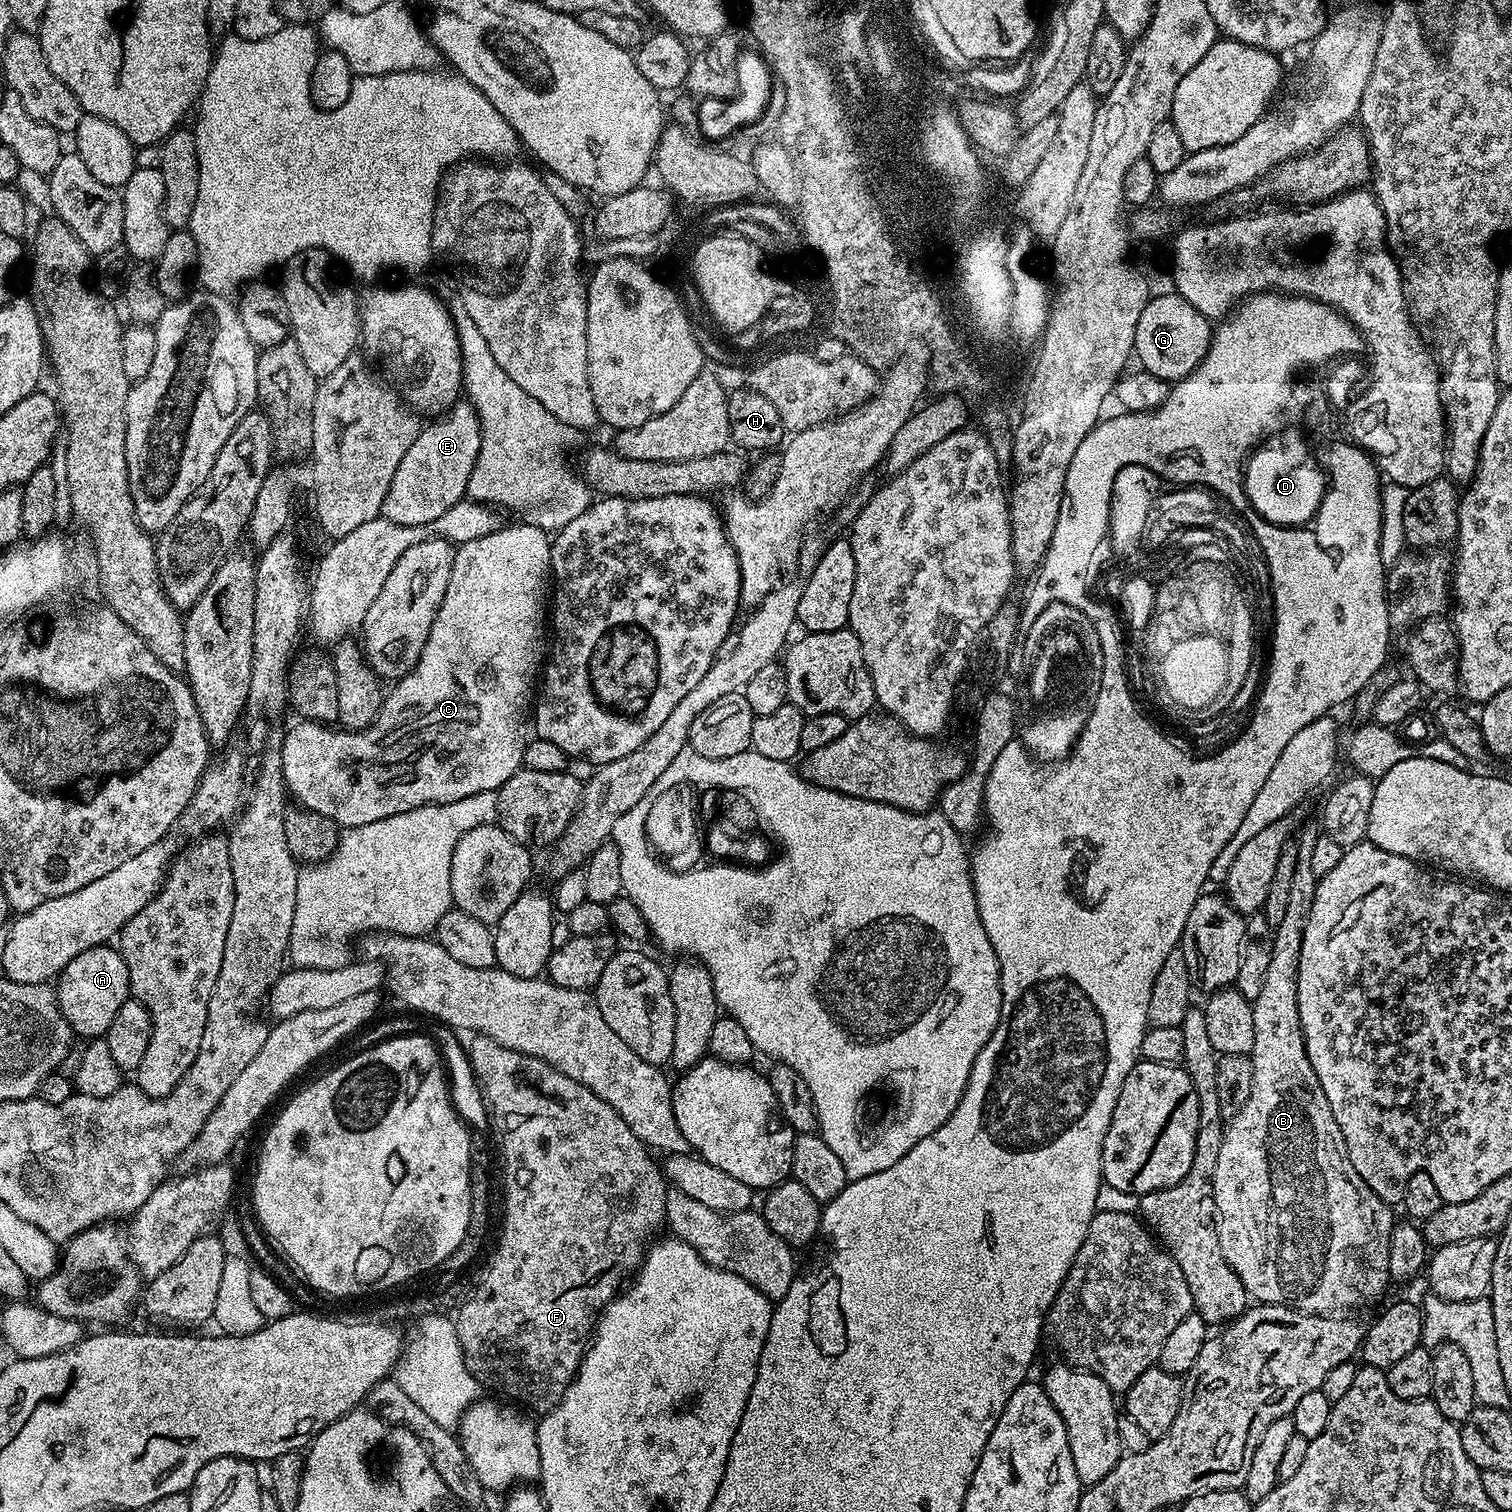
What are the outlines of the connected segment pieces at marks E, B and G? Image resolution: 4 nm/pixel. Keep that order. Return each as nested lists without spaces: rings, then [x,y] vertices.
[[[467,402],[452,405],[447,414],[431,421],[432,425],[421,427],[414,446],[406,450],[386,498],[382,502],[380,516],[401,526],[422,526],[441,517],[450,507],[465,499],[470,470],[478,462],[478,450],[482,446],[482,430],[478,414]]]
[[[1308,824],[1299,829],[1294,843],[1298,850],[1298,862],[1294,866],[1294,875],[1290,881],[1290,891],[1286,914],[1282,922],[1274,926],[1272,934],[1272,953],[1270,966],[1266,969],[1266,979],[1262,982],[1262,991],[1258,998],[1252,1001],[1254,1014],[1254,1050],[1252,1051],[1252,1065],[1254,1066],[1254,1088],[1250,1090],[1250,1098],[1238,1114],[1227,1121],[1224,1137],[1222,1138],[1222,1151],[1218,1153],[1218,1166],[1214,1166],[1212,1175],[1212,1197],[1216,1207],[1216,1237],[1218,1246],[1222,1246],[1222,1254],[1226,1262],[1238,1274],[1242,1286],[1248,1291],[1253,1301],[1261,1304],[1281,1304],[1287,1308],[1296,1308],[1299,1312],[1311,1312],[1313,1316],[1326,1316],[1340,1314],[1343,1308],[1360,1308],[1363,1304],[1372,1304],[1390,1285],[1388,1267],[1390,1266],[1390,1240],[1391,1230],[1394,1225],[1392,1218],[1393,1209],[1385,1204],[1378,1194],[1359,1176],[1357,1170],[1351,1165],[1347,1156],[1346,1142],[1342,1138],[1342,1130],[1330,1110],[1330,1102],[1326,1102],[1326,1094],[1322,1094],[1322,1086],[1318,1082],[1318,1074],[1314,1074],[1314,1066],[1310,1066],[1310,1058],[1306,1054],[1302,1026],[1298,1018],[1298,958],[1302,950],[1302,938],[1306,930],[1306,922],[1310,918],[1310,906],[1314,906],[1314,894],[1318,877],[1310,866],[1314,854],[1314,846],[1322,835],[1321,829]]]
[[[1168,290],[1165,296],[1153,295],[1142,310],[1142,318],[1138,318],[1135,359],[1140,359],[1139,367],[1143,371],[1156,375],[1160,380],[1183,380],[1203,362],[1212,344],[1213,331],[1209,317],[1194,310],[1194,306],[1190,306],[1186,298],[1176,295],[1175,291]]]

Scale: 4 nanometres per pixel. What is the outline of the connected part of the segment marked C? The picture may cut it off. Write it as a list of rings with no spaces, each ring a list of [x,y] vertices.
[[[519,522],[520,524],[512,524],[501,526],[496,532],[486,534],[485,537],[476,538],[474,541],[468,541],[465,544],[459,545],[456,548],[456,557],[454,558],[454,566],[450,574],[450,582],[446,586],[446,594],[440,603],[440,609],[436,611],[436,617],[432,623],[432,629],[428,635],[422,654],[418,658],[418,662],[407,674],[400,677],[395,681],[394,687],[396,688],[391,693],[390,691],[385,695],[384,703],[380,706],[380,713],[376,715],[376,721],[368,725],[363,730],[337,730],[335,727],[329,726],[327,723],[316,723],[313,720],[301,719],[298,724],[294,725],[289,732],[285,731],[282,736],[282,743],[280,745],[280,753],[282,754],[282,766],[284,767],[284,786],[289,797],[296,796],[295,803],[301,808],[309,808],[311,812],[317,812],[319,816],[326,817],[327,820],[332,821],[333,824],[339,826],[341,829],[357,828],[358,826],[366,826],[370,822],[378,822],[382,818],[390,818],[394,814],[402,814],[409,812],[415,808],[421,808],[427,804],[449,804],[450,802],[458,802],[458,798],[470,798],[479,792],[496,792],[498,788],[502,787],[511,775],[518,771],[524,762],[524,751],[530,739],[530,709],[534,704],[534,689],[538,684],[538,673],[542,668],[542,656],[540,660],[540,651],[545,651],[546,640],[543,640],[544,632],[546,636],[546,600],[544,604],[544,595],[549,595],[550,592],[550,573],[552,571],[552,540],[549,533],[544,529],[539,528],[537,524],[529,524],[527,522]]]

